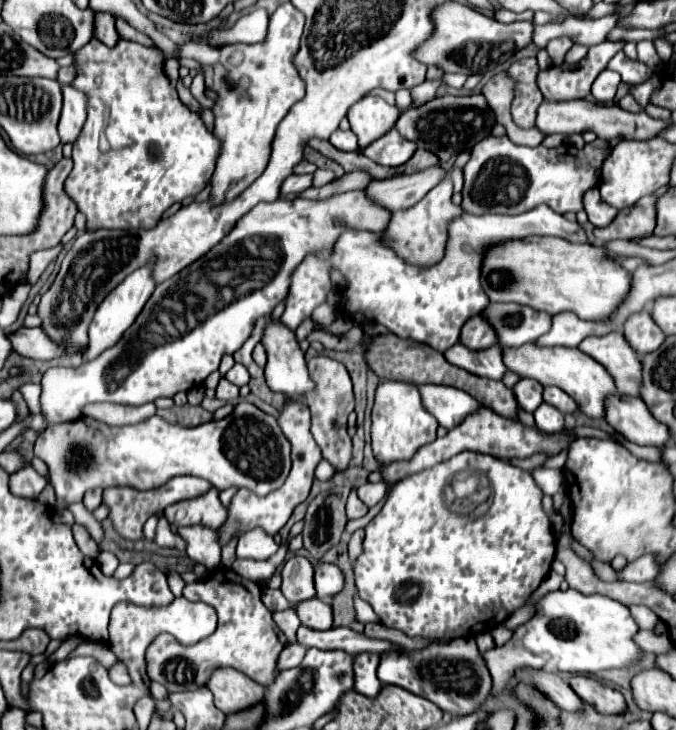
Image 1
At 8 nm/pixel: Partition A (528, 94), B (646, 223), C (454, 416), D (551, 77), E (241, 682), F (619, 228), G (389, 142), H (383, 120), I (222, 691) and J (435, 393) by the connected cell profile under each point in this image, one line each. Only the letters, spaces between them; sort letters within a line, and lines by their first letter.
A
B F
C J
D
E I
G
H

